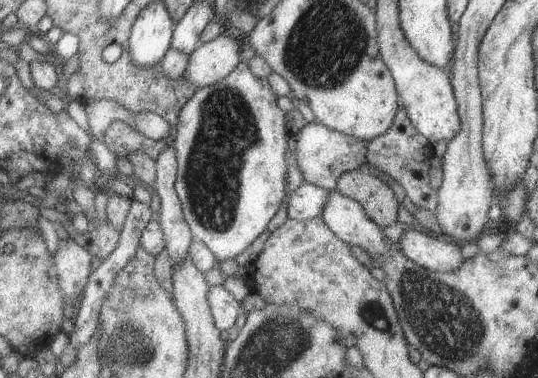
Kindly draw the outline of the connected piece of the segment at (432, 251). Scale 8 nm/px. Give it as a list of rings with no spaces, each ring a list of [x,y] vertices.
[[[407,228],[400,234],[398,245],[408,259],[438,273],[456,271],[462,265],[465,259],[455,242],[446,243],[446,238],[434,239],[423,230]]]

